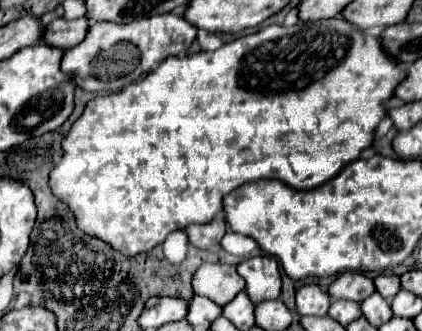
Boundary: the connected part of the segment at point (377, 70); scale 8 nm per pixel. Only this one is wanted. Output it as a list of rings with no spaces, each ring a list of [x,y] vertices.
[[[342,16],[316,22],[298,22],[290,28],[266,26],[260,32],[228,42],[214,52],[196,52],[184,58],[166,58],[166,62],[152,70],[144,80],[138,80],[120,92],[92,98],[86,104],[82,116],[72,124],[70,132],[62,140],[62,160],[50,172],[48,184],[52,194],[60,202],[64,202],[74,214],[78,230],[110,244],[122,256],[134,258],[162,244],[166,236],[174,230],[182,230],[190,224],[210,222],[216,214],[222,212],[222,198],[246,182],[274,178],[294,190],[310,190],[332,180],[348,162],[356,160],[360,152],[372,144],[374,128],[380,124],[382,118],[386,118],[386,108],[382,106],[382,102],[392,98],[394,86],[398,86],[398,82],[402,82],[404,76],[406,72],[398,70],[394,62],[390,62],[390,58],[382,54],[378,38],[354,30],[354,26],[346,24]]]

